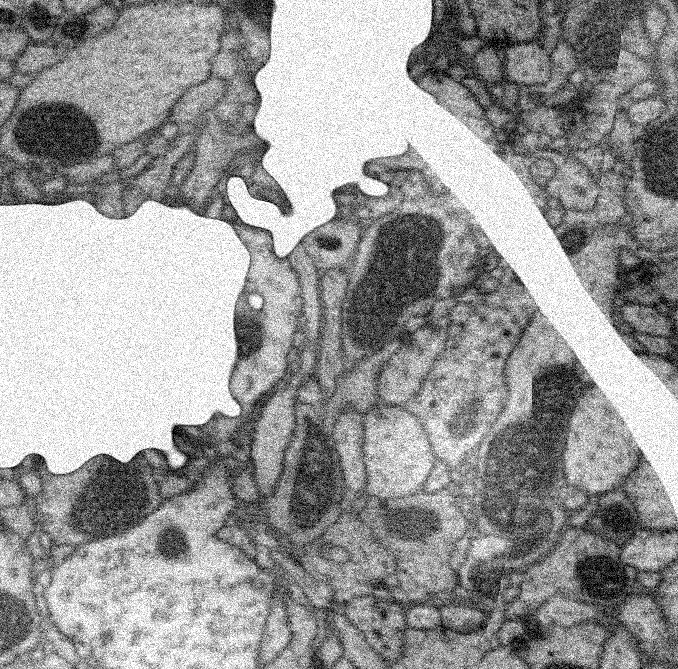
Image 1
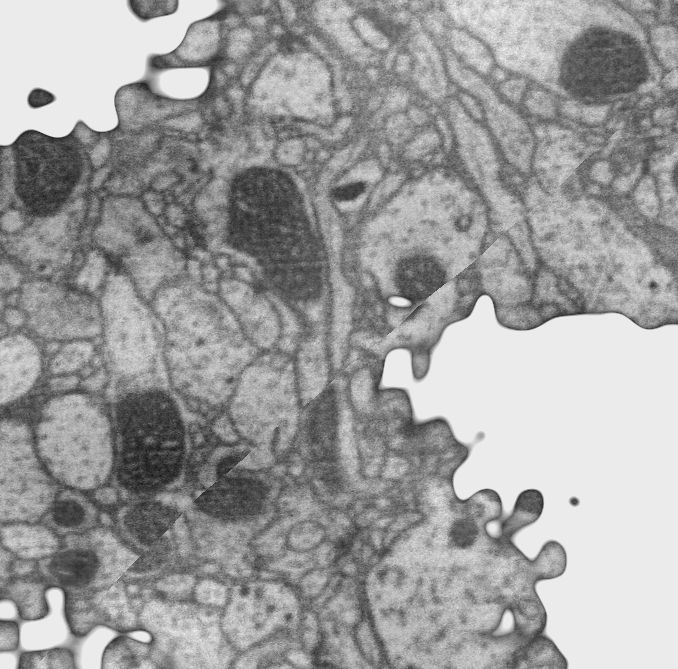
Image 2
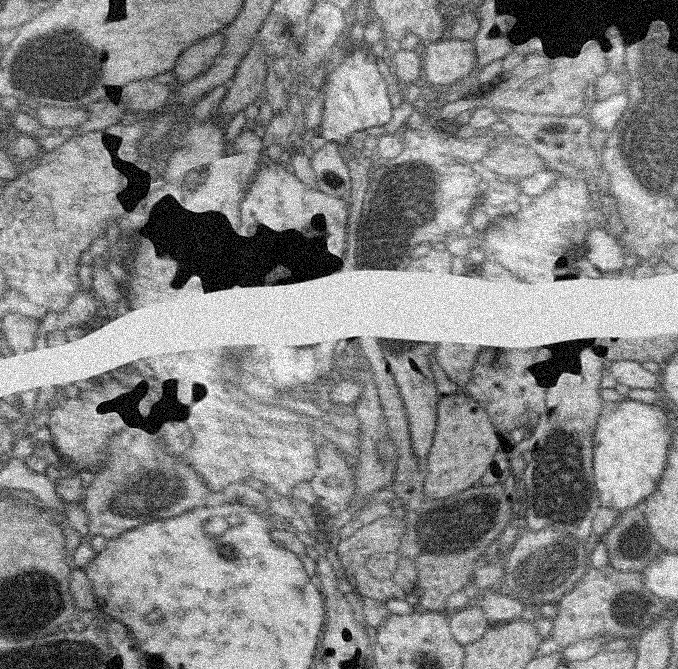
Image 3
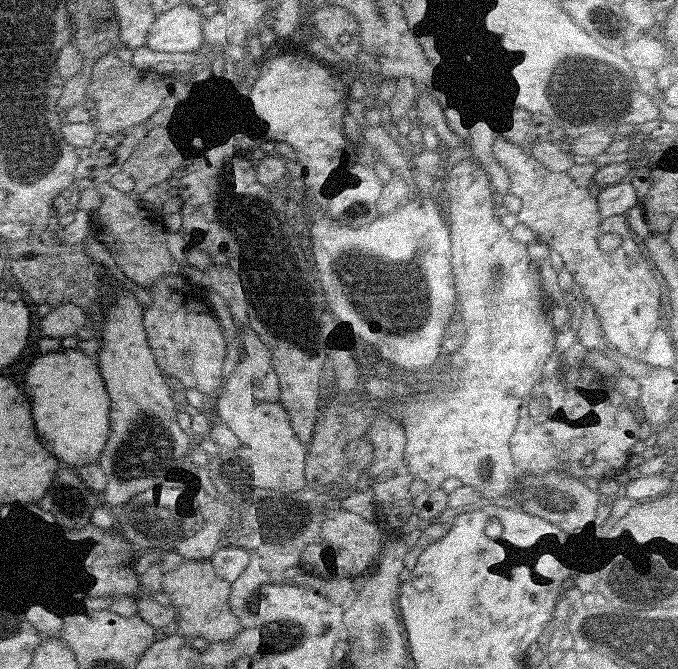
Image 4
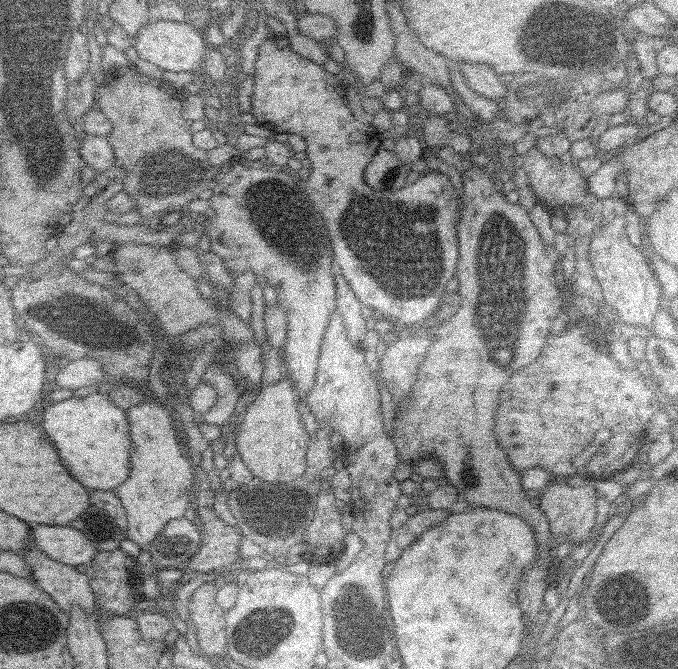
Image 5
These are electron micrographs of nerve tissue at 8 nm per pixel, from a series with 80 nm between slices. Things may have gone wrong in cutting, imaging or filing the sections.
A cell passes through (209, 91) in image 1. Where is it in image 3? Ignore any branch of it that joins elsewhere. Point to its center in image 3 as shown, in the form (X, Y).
(200, 56)

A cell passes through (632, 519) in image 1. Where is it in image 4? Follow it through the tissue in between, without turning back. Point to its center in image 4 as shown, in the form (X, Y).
(68, 502)

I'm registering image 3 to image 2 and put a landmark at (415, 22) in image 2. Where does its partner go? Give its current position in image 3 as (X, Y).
(262, 22)

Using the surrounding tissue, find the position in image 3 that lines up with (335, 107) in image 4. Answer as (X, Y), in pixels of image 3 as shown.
(324, 96)

